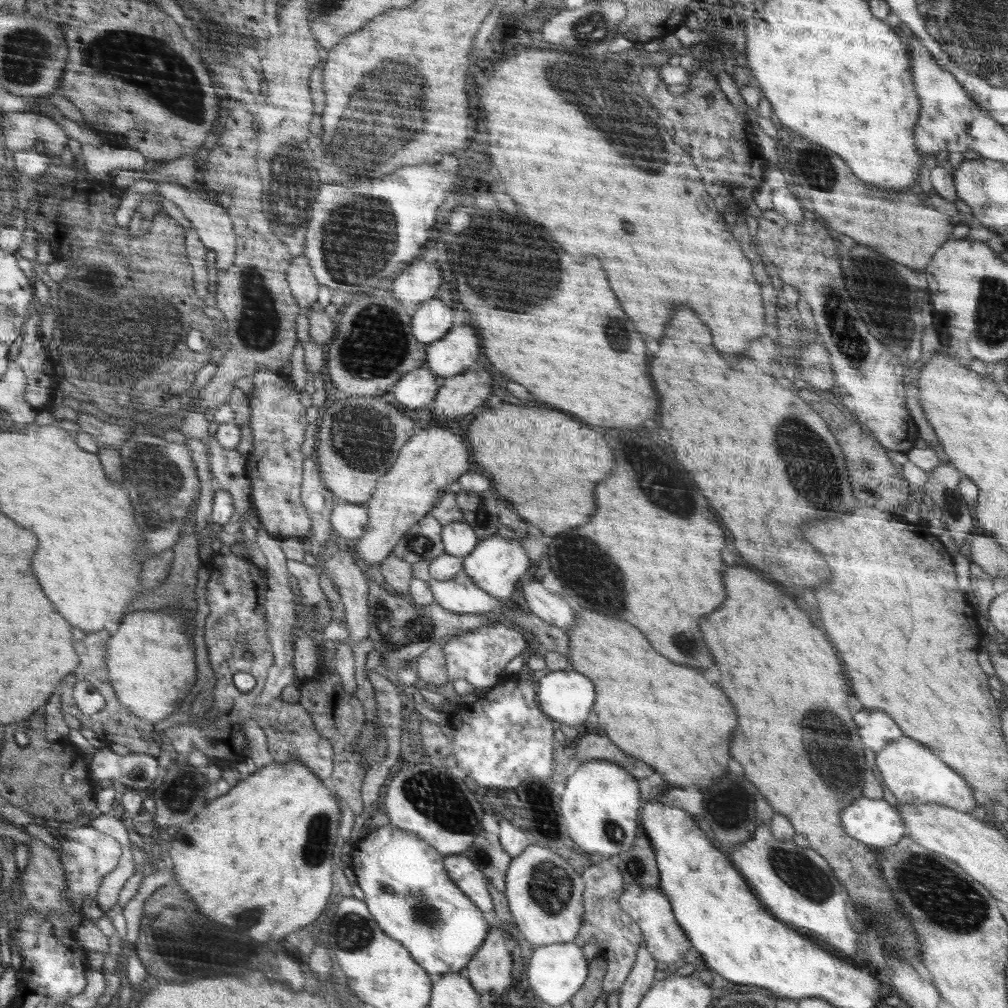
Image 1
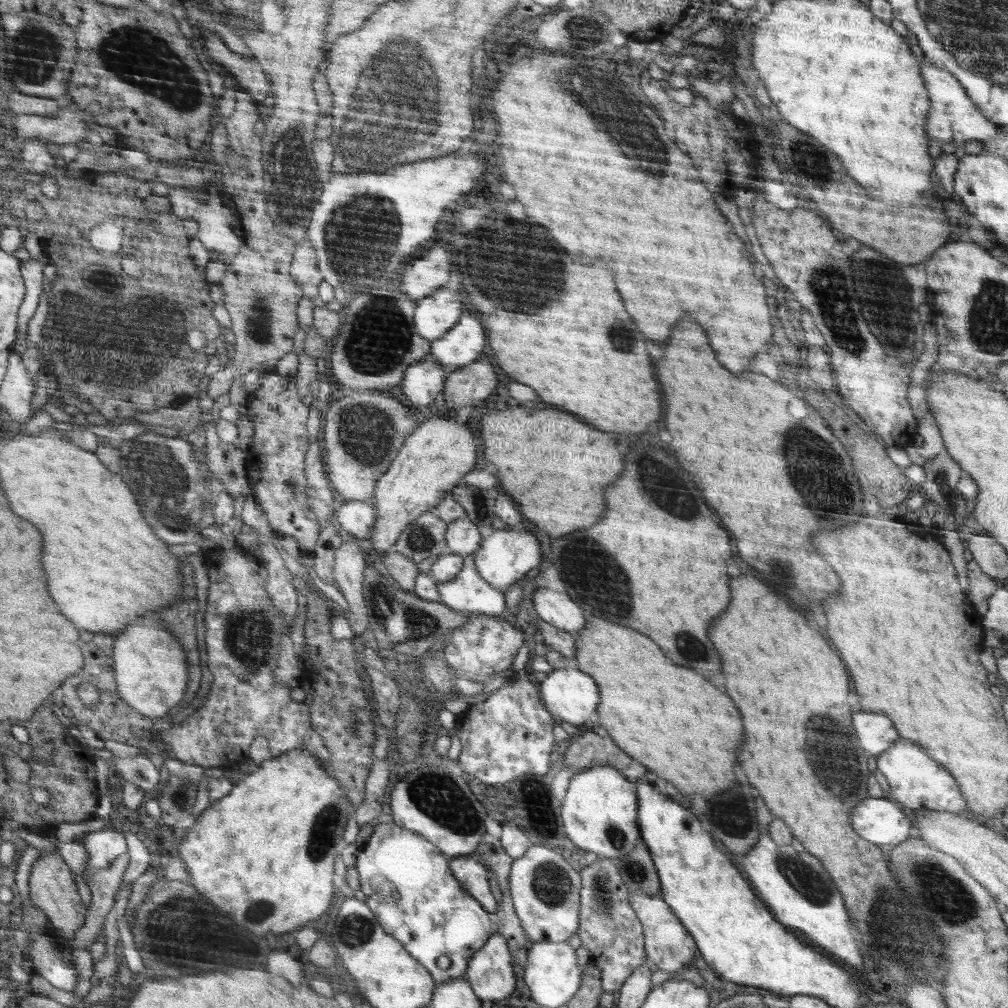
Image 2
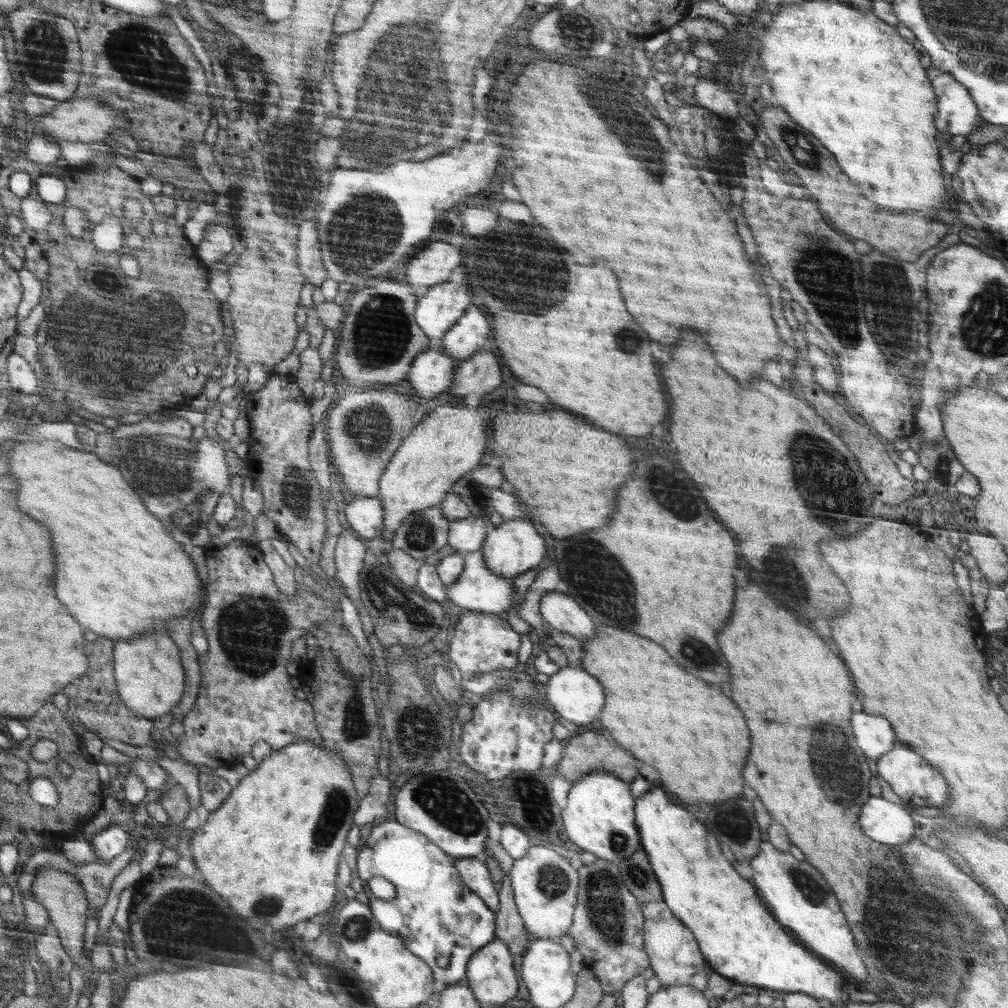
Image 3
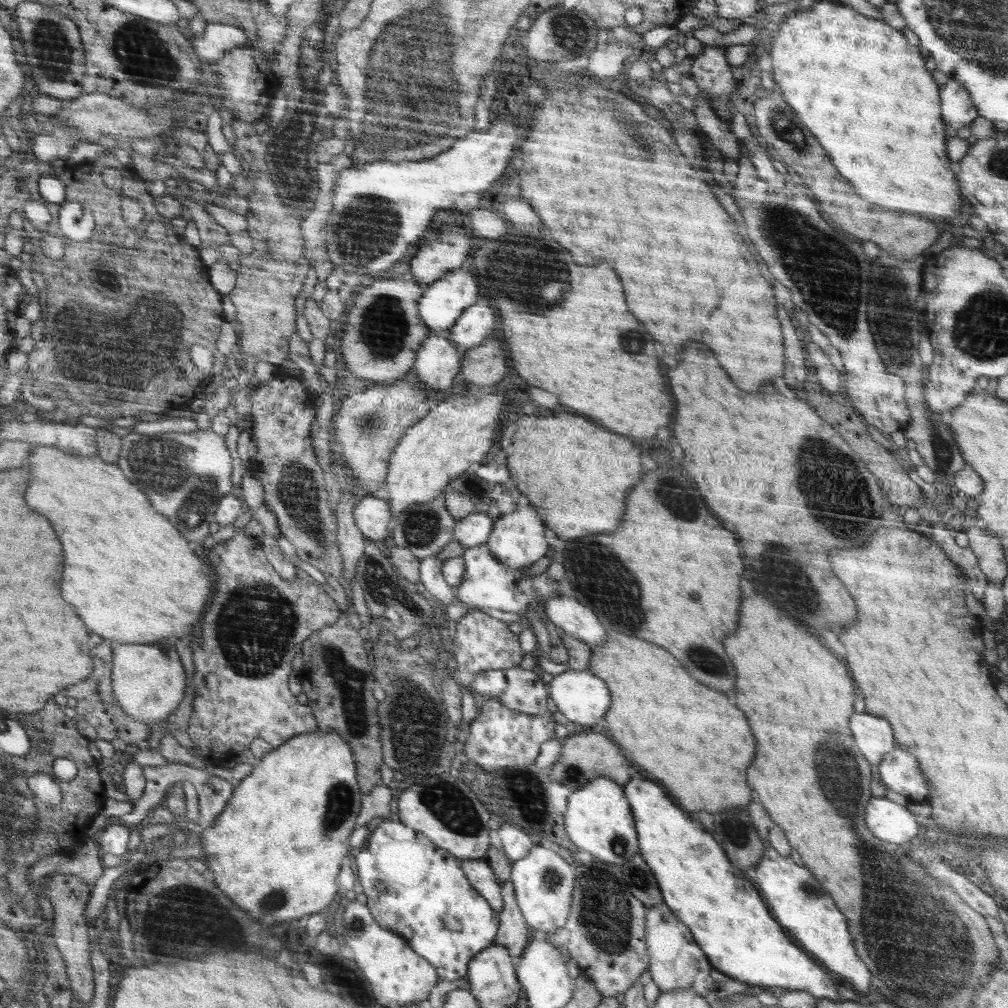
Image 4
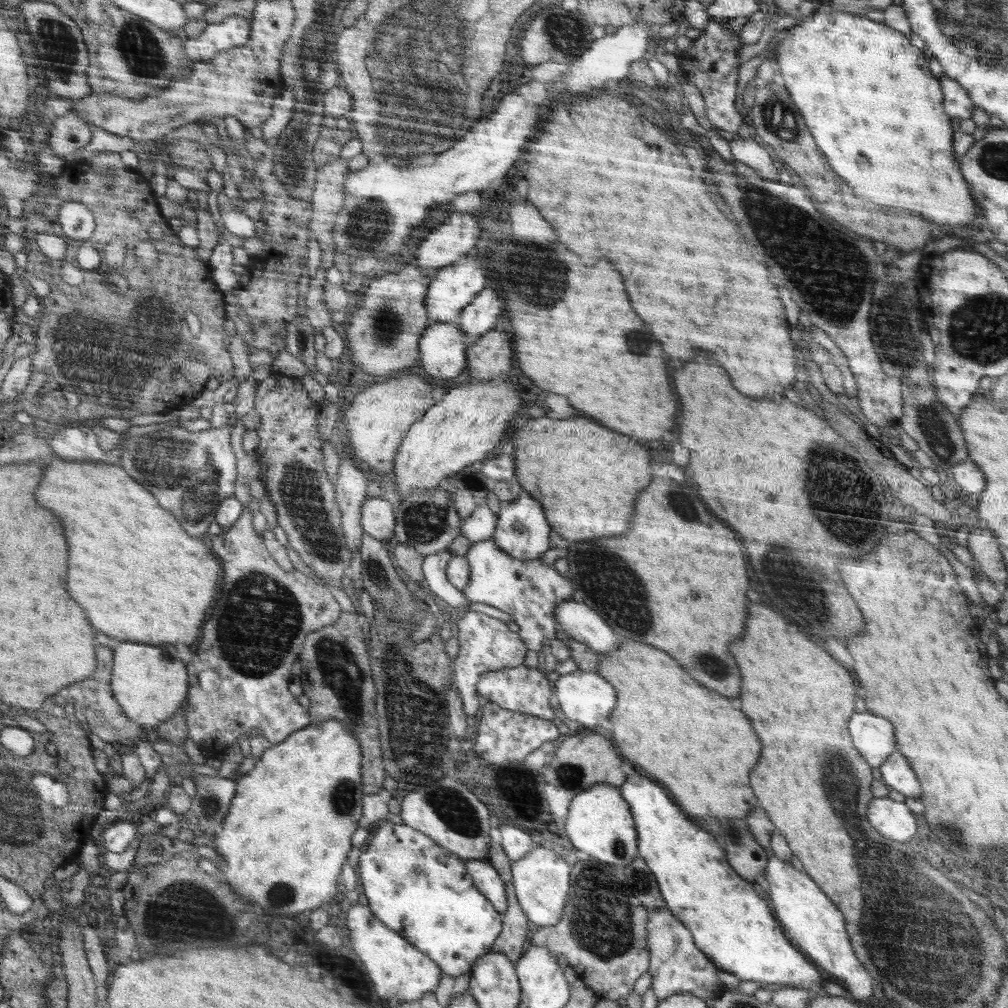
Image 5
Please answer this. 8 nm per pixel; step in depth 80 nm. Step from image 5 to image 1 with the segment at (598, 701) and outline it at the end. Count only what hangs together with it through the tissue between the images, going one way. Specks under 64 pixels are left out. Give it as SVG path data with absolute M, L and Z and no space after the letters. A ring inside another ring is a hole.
M571 667L548 672L544 678L536 679L536 685L542 712L558 724L584 723L596 701L596 688L592 682Z

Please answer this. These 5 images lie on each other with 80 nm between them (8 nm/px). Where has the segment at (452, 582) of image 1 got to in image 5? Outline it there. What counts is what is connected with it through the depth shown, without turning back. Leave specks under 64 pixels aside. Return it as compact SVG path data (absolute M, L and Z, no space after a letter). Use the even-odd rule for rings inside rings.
M493 537L488 540L483 540L477 543L470 544L469 550L466 556L464 556L469 562L469 581L468 584L461 590L464 596L471 602L484 602L499 608L504 612L510 614L512 620L518 624L519 637L524 642L524 645L528 650L536 651L540 653L544 646L544 640L553 641L556 638L556 615L553 614L553 610L559 602L567 601L572 594L572 586L566 578L560 576L559 571L552 565L542 563L541 559L535 558L534 560L518 560L512 558L509 554L506 554L501 547L496 545L493 541Z

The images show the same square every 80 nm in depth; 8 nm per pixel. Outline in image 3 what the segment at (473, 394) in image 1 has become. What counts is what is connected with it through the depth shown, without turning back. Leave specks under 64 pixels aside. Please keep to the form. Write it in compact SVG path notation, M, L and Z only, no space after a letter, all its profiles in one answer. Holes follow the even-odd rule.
M476 351L470 358L458 362L448 390L454 398L466 398L468 394L483 396L494 390L500 382L500 362L494 353Z

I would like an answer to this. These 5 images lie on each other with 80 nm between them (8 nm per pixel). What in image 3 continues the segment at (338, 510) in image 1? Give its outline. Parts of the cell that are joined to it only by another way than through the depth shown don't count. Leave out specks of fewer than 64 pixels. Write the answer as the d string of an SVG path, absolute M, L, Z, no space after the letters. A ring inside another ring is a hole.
M376 497L349 498L342 514L356 534L365 539L379 536L384 527L382 503Z

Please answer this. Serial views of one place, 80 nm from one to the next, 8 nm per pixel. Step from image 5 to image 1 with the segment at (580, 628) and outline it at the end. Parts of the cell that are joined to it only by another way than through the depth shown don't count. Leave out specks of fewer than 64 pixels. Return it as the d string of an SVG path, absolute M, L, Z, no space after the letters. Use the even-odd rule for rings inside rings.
M541 580L524 583L520 590L533 615L561 629L574 624L574 610L558 595L547 591L542 586Z

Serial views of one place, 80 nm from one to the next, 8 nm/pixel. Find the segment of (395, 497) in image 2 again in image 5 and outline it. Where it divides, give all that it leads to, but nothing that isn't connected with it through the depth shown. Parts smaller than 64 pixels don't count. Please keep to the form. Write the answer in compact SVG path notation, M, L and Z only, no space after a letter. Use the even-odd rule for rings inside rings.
M471 379L468 383L449 388L446 396L432 406L425 416L409 429L393 462L396 492L402 499L415 488L419 492L434 490L443 478L453 476L468 464L484 460L508 428L514 414L522 406L512 384L496 384L493 380Z

